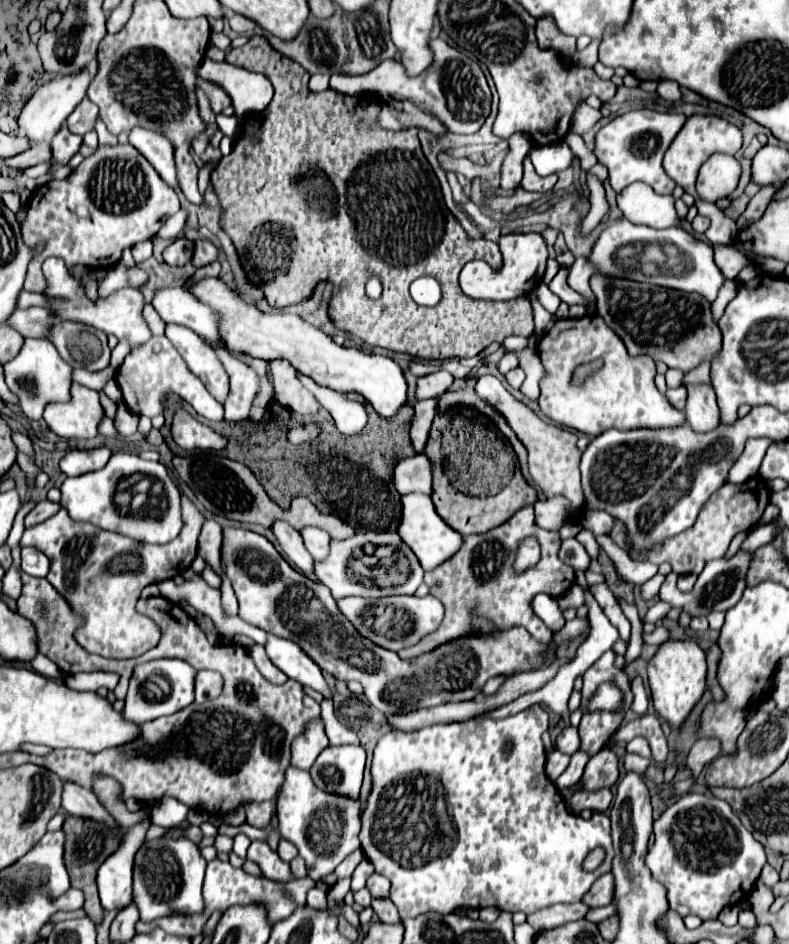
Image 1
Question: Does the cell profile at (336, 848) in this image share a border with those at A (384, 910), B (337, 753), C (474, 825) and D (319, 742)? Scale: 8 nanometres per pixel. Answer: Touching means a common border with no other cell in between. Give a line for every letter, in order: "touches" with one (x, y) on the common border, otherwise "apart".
A: apart
B: touches (328, 792)
C: touches (360, 830)
D: touches (301, 768)

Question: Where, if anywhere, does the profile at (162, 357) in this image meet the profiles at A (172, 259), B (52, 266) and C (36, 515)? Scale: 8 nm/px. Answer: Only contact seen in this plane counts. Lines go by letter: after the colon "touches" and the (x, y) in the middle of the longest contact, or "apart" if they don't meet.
A: apart
B: touches (131, 349)
C: apart

